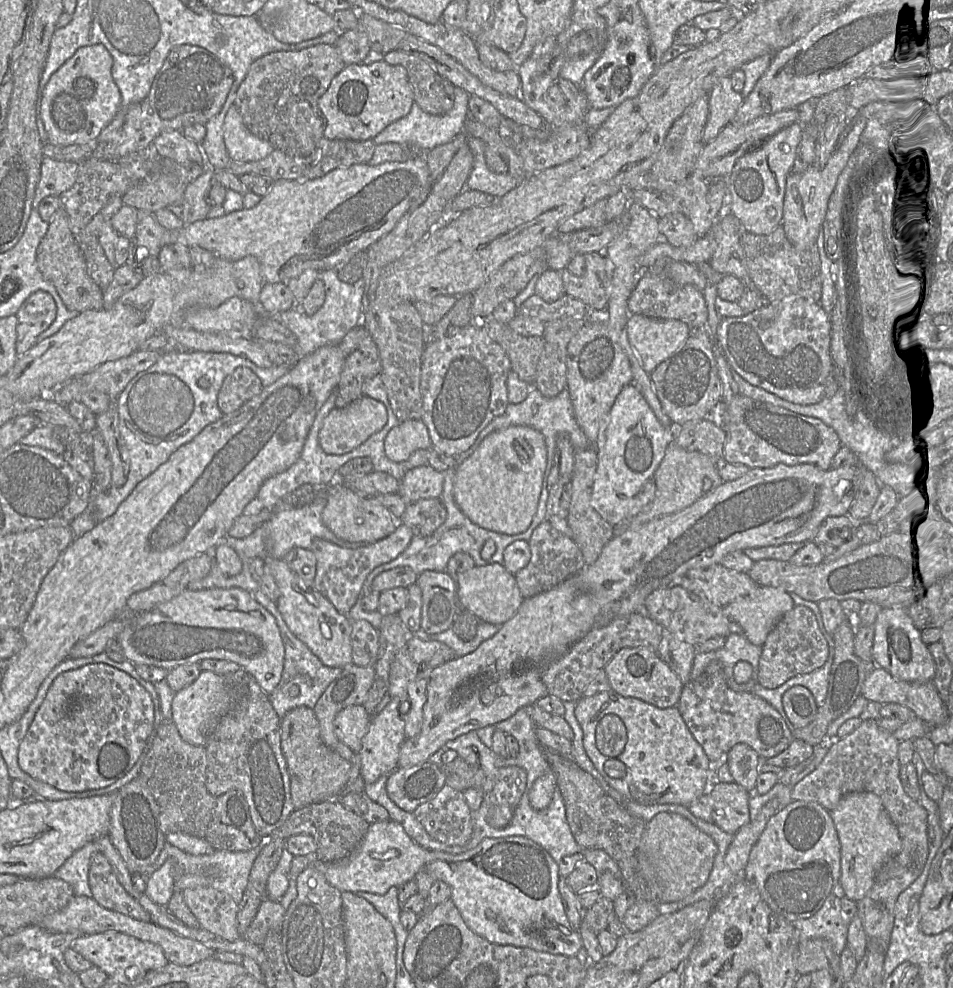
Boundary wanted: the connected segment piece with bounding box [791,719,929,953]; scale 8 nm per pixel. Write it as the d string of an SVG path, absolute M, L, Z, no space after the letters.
M876 719L863 720L852 733L837 740L817 768L791 790L792 802L816 802L829 812L848 793L872 792L880 798L889 818L897 827L902 842L901 850L882 866L872 888L857 902L857 915L867 936L867 950L884 953L890 942L897 898L920 876L929 850L927 811L918 800L908 796L903 788L899 777L898 744L899 741L882 729Z

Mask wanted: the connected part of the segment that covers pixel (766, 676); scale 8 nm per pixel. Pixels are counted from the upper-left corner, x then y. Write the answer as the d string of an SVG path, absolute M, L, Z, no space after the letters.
M795 605L783 615L761 647L757 681L768 689L777 688L794 676L816 670L825 663L828 656L827 641L819 630L814 613L801 605Z

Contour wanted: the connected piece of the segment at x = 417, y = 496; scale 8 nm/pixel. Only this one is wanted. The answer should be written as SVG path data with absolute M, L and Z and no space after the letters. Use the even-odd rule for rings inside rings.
M429 465L413 468L400 480L399 494L408 504L422 499L440 498L444 474Z

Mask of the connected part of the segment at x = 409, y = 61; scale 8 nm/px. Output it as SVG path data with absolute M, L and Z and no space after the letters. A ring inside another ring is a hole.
M398 49L385 54L383 60L407 70L414 101L424 112L442 115L452 109L455 86L440 76L428 62Z

